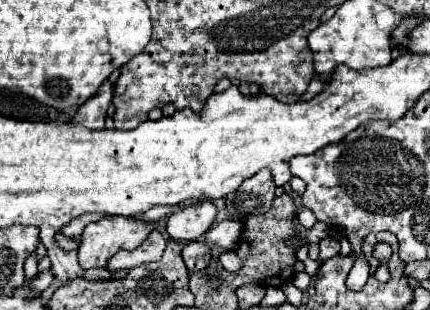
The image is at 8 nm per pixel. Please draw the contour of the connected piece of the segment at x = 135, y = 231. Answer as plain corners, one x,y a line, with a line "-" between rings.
105,217
91,223
83,231
83,241
77,249
79,265
83,269
103,267
107,269
109,259
121,249
137,249
141,241
157,225
145,225
141,219
133,217

